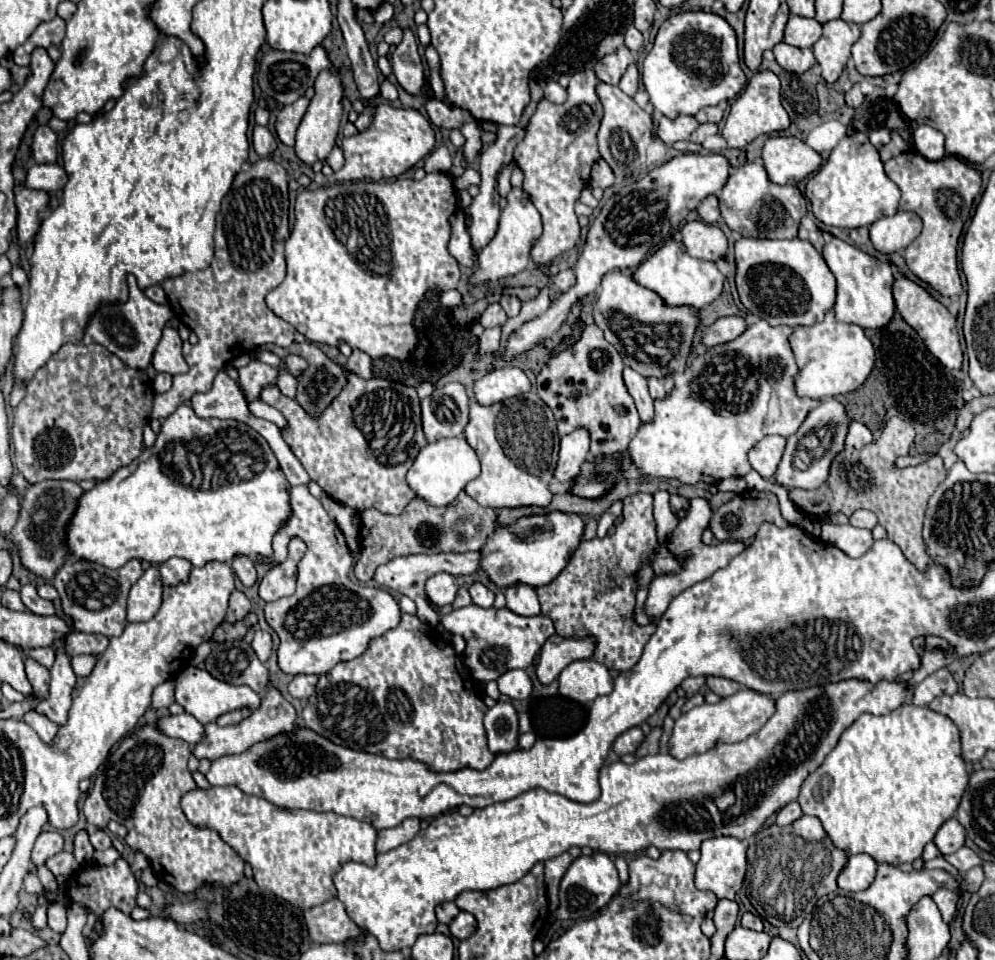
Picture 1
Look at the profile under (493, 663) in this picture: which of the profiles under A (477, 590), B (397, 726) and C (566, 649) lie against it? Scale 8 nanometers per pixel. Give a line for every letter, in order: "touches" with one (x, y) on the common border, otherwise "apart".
A: touches (482, 606)
B: touches (467, 668)
C: touches (542, 646)

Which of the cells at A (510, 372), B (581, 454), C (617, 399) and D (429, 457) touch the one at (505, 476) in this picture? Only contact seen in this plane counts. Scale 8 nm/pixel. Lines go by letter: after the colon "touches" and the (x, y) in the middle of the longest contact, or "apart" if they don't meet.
A: touches (501, 400)
B: touches (557, 458)
C: touches (550, 410)
D: touches (477, 459)

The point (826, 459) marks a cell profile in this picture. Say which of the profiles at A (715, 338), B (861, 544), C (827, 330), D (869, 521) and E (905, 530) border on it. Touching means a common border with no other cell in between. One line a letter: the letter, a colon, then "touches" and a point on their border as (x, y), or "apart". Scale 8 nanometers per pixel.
A: apart
B: apart
C: touches (827, 397)
D: apart
E: touches (825, 480)

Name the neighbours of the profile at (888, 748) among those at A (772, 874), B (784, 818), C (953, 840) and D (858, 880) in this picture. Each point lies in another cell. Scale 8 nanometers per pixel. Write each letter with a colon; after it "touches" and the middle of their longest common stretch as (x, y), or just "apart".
A: touches (827, 834)
B: touches (800, 806)
C: touches (940, 826)
D: touches (867, 853)

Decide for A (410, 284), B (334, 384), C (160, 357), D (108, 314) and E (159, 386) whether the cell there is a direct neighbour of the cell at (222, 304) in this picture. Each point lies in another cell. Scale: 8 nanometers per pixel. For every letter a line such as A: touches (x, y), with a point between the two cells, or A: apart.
A: touches (278, 285)
B: touches (275, 344)
C: touches (184, 360)
D: touches (171, 309)
E: touches (168, 389)

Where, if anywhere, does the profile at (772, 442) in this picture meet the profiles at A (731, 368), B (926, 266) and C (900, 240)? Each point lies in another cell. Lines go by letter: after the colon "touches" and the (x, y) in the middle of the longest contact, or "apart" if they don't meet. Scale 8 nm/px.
A: touches (758, 442)
B: apart
C: apart

